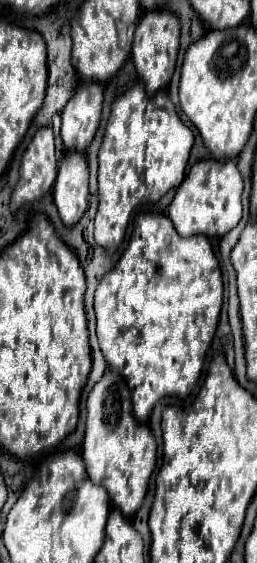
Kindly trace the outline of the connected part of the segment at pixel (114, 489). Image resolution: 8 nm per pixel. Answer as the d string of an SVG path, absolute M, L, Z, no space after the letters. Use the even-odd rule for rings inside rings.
M106 370L104 376L96 382L88 394L86 410L86 434L82 442L86 472L90 474L92 482L98 482L108 490L112 506L130 518L140 508L150 476L156 468L156 440L152 430L134 418L128 384L114 370Z

